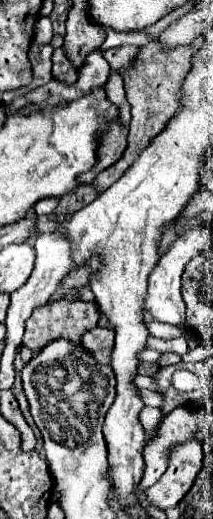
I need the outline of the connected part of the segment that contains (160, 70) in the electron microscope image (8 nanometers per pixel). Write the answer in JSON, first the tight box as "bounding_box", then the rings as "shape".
{"bounding_box":[92,40,194,192],"shape":[[[152,40],[150,44],[146,44],[146,48],[140,48],[138,58],[134,60],[132,70],[128,72],[130,78],[126,78],[126,98],[132,106],[132,122],[130,122],[130,134],[128,134],[128,148],[124,150],[122,158],[112,164],[110,168],[106,168],[102,174],[98,174],[92,182],[92,186],[98,192],[104,192],[106,188],[110,188],[114,182],[118,182],[122,178],[122,174],[132,166],[132,162],[138,158],[138,154],[166,128],[166,124],[170,122],[170,118],[176,114],[178,108],[178,96],[180,96],[180,84],[184,80],[184,76],[190,70],[190,58],[194,54],[194,44],[192,46],[184,46],[184,48],[176,48],[170,52],[160,52],[158,40]]]}

